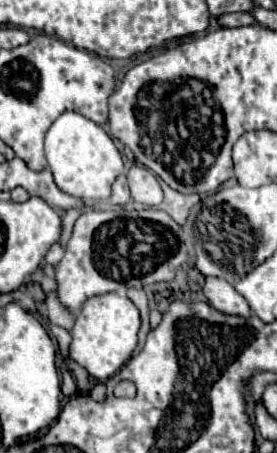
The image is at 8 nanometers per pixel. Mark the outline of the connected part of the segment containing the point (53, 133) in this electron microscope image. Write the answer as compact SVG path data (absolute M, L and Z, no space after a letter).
M63 112L45 134L45 158L53 172L55 184L83 200L109 198L111 186L119 174L123 174L123 158L111 136L93 120L79 112Z

